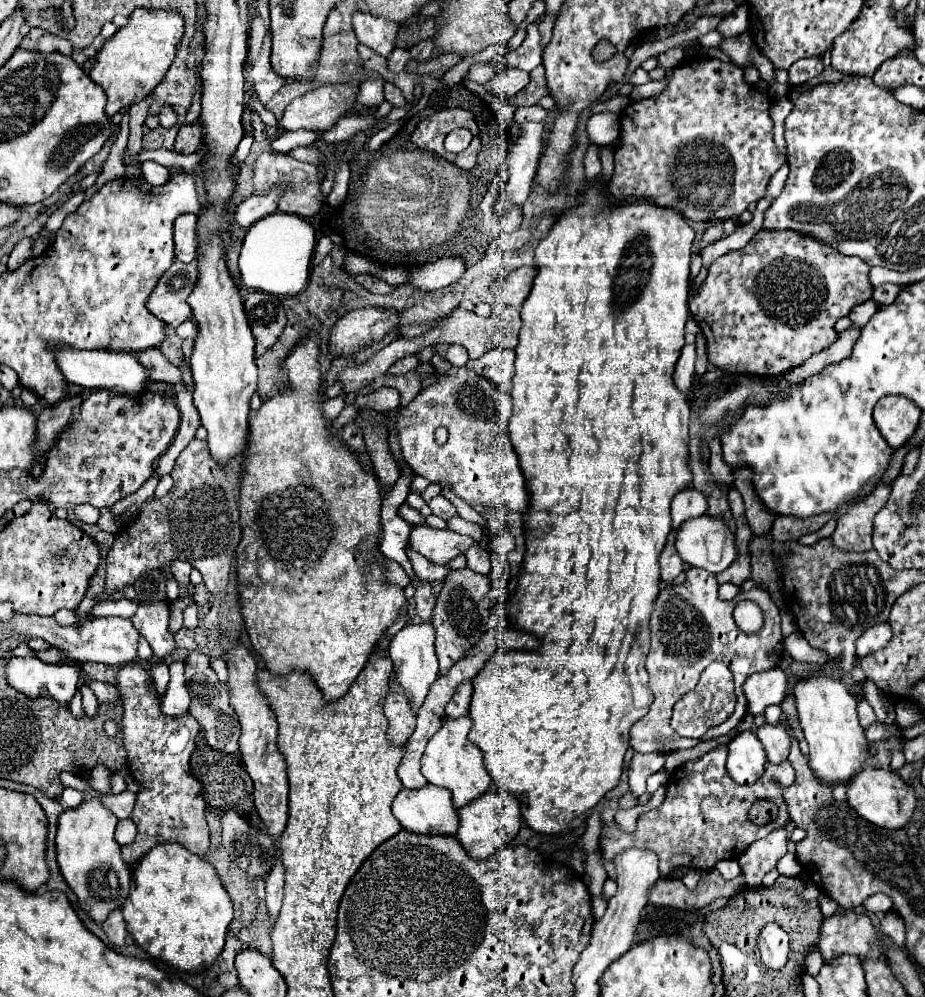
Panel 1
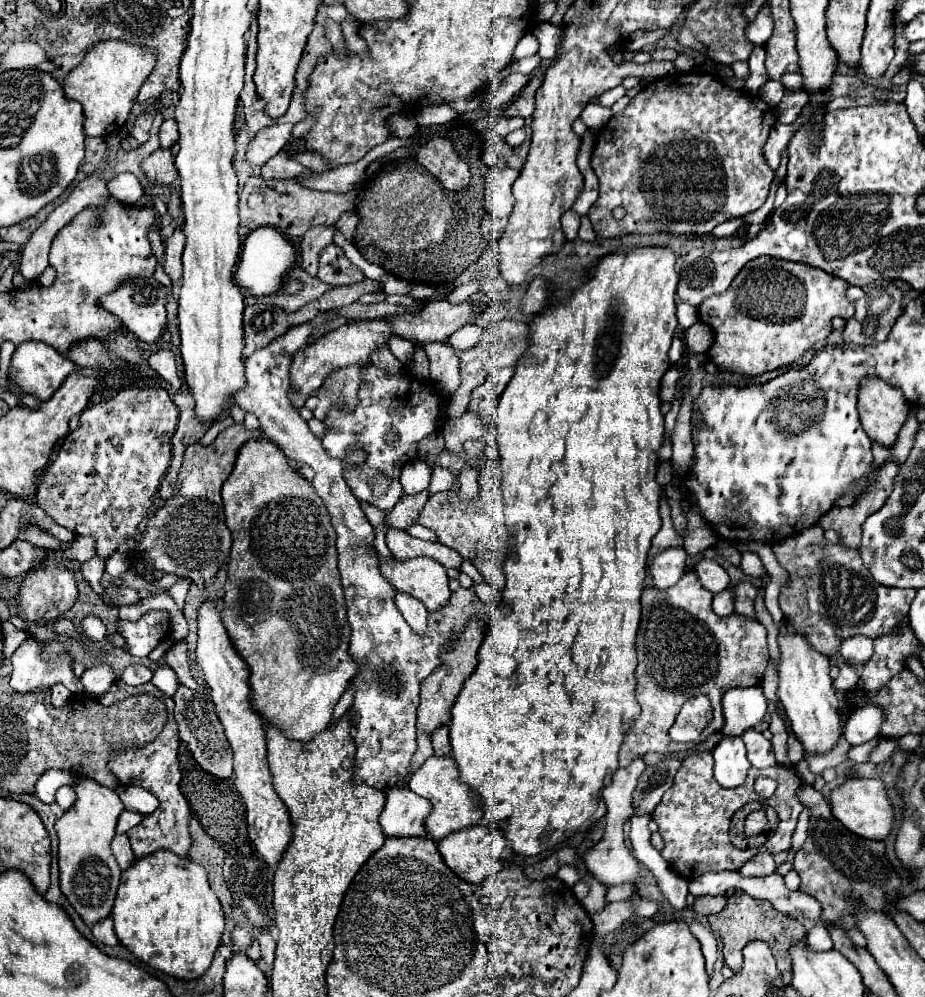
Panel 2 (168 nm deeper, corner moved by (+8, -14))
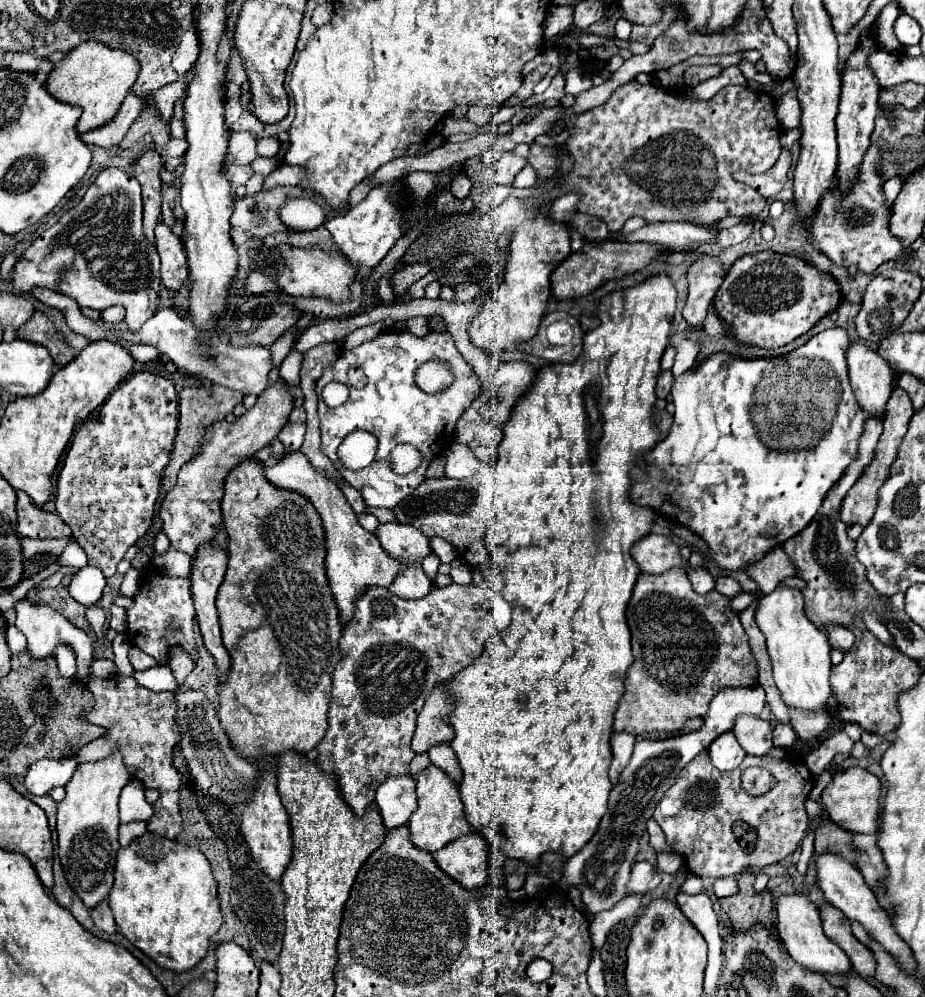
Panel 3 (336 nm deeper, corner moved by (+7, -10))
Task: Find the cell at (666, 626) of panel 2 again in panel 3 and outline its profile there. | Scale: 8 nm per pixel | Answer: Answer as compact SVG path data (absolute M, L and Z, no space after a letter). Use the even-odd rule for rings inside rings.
M675 569L675 571L667 571L663 575L639 575L637 583L635 583L635 589L633 589L633 597L629 601L629 607L627 607L627 623L629 623L629 629L631 629L631 635L633 635L633 655L635 655L635 663L629 667L627 671L627 679L625 679L625 695L621 697L619 701L619 707L617 707L617 715L615 715L615 725L613 729L615 731L623 731L623 733L629 733L629 735L651 735L651 733L677 733L683 729L683 725L691 719L691 717L705 717L707 709L709 709L709 703L711 699L723 689L723 687L753 687L757 683L757 661L751 653L751 647L749 647L749 639L747 639L747 633L743 631L743 625L739 623L737 619L737 613L729 609L729 599L717 591L709 591L705 595L699 595L693 591L691 587L691 581L685 573L685 569Z

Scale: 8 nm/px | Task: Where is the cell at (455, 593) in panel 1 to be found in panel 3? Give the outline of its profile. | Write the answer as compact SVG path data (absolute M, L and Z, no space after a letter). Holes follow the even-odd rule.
M449 681L439 683L417 715L417 729L411 741L415 753L425 753L431 745L449 743L453 739L453 725L449 717L455 703L451 703L453 697L449 695L447 685Z

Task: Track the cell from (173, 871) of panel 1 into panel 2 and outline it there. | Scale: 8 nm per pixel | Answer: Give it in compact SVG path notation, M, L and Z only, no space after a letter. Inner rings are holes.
M156 851L152 855L136 859L122 871L122 883L112 909L114 931L124 947L128 947L140 961L160 969L176 979L196 979L212 963L212 957L220 945L224 931L224 913L216 893L208 885L208 873L192 859L178 857L170 851Z

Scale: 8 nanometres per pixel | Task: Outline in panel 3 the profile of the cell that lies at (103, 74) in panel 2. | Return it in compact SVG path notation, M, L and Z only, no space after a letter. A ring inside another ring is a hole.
M87 41L67 53L67 57L55 65L45 87L55 99L69 105L79 105L83 109L83 115L77 121L77 133L89 133L115 119L119 105L131 91L137 75L139 61L127 51L111 49L101 41Z

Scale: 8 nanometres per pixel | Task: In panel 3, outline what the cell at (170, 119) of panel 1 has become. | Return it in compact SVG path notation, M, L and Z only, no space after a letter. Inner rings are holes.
M179 101L175 103L175 111L173 111L173 117L169 121L169 133L171 133L171 137L177 137L177 139L185 137L185 131L183 131L183 111L179 107Z

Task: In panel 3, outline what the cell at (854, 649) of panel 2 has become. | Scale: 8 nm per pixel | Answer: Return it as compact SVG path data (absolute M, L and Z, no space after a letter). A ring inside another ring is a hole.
M829 627L827 633L831 637L831 647L833 649L839 649L843 653L847 653L847 651L853 649L855 635L853 635L851 629L847 629L847 627Z

